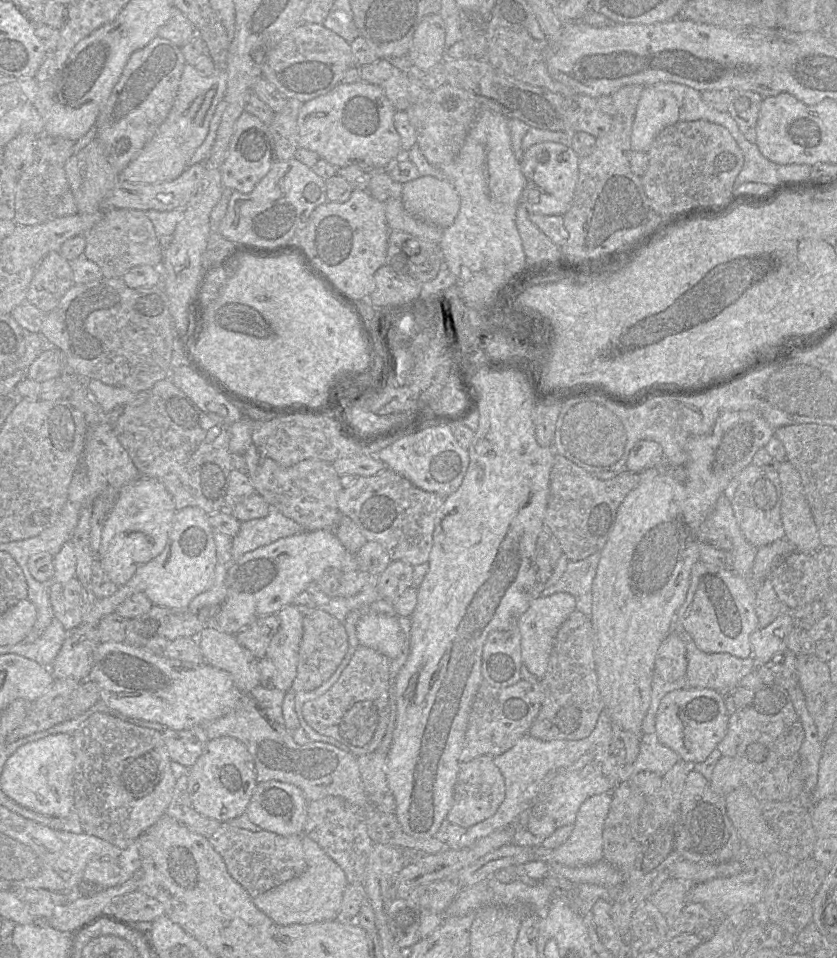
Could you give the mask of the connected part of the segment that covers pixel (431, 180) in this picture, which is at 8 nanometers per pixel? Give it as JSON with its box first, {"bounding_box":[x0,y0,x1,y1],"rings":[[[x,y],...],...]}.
{"bounding_box":[401,175,460,229],"rings":[[[430,175],[404,183],[401,200],[408,213],[443,229],[453,223],[460,210],[454,185]]]}

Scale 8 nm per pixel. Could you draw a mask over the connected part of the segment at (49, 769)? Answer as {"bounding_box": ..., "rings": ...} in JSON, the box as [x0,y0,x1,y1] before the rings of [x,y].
{"bounding_box":[1,735,75,818],"rings":[[[49,735],[20,746],[6,761],[1,773],[2,791],[22,807],[58,818],[74,811],[75,755],[70,735]]]}

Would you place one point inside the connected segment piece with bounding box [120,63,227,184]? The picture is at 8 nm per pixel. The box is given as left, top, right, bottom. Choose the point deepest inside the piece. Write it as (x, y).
(166, 156)

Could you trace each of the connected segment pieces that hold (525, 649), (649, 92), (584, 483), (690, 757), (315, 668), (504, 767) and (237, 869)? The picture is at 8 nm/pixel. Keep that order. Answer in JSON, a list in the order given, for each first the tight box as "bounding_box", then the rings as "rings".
[{"bounding_box":[518,592,575,679],"rings":[[[556,592],[548,596],[535,596],[531,600],[528,609],[518,618],[521,656],[524,663],[521,669],[529,669],[537,679],[544,676],[556,633],[575,609],[575,598],[565,592]]]},{"bounding_box":[631,86,679,151],"rings":[[[645,86],[637,104],[631,134],[632,151],[648,150],[658,134],[679,121],[679,106],[669,91]]]},{"bounding_box":[544,454,640,560],"rings":[[[555,454],[544,523],[558,539],[568,560],[582,560],[601,551],[614,524],[619,505],[639,481],[640,472],[629,470],[610,479],[601,479],[563,455]]]},{"bounding_box":[656,688,728,764],"rings":[[[684,688],[668,692],[661,699],[656,717],[659,741],[688,764],[705,761],[725,736],[728,713],[725,695],[709,688]]]},{"bounding_box":[290,608,348,693],"rings":[[[319,608],[305,615],[297,675],[290,691],[296,693],[316,690],[335,673],[347,651],[348,636],[342,621]]]},{"bounding_box":[459,710,623,849],"rings":[[[607,710],[599,714],[592,733],[583,739],[542,741],[528,733],[506,752],[494,757],[505,780],[505,798],[490,818],[466,829],[459,848],[472,846],[497,829],[511,825],[522,816],[514,843],[557,849],[570,836],[581,804],[591,796],[610,793],[617,785],[618,764],[613,750],[622,749],[623,742],[613,740],[613,725]]]},{"bounding_box":[209,822,306,898],"rings":[[[224,822],[209,842],[222,857],[231,877],[253,898],[300,876],[306,870],[301,835],[282,836],[265,830],[253,832]]]}]

